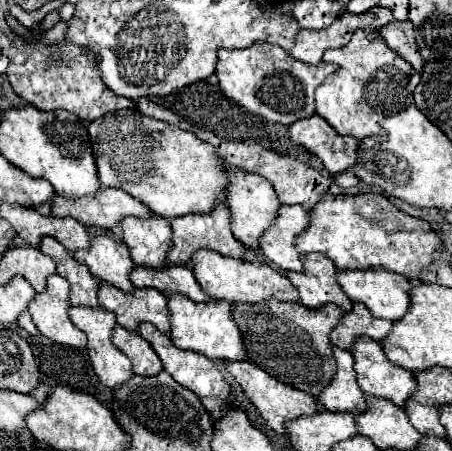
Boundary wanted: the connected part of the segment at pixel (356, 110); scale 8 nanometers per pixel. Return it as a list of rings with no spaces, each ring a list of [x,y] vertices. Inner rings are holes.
[[[362,29],[352,35],[346,47],[326,51],[324,61],[338,63],[340,69],[336,71],[338,79],[326,79],[316,89],[316,113],[326,119],[340,135],[352,135],[358,139],[380,135],[382,119],[414,103],[414,89],[420,83],[420,75],[414,73],[408,61],[388,49],[382,39],[368,41]]]

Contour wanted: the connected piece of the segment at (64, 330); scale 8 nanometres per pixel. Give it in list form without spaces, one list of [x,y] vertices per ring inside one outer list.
[[[56,273],[48,277],[46,291],[36,293],[28,303],[32,321],[44,337],[68,347],[86,347],[84,333],[68,317],[68,307],[68,281]]]

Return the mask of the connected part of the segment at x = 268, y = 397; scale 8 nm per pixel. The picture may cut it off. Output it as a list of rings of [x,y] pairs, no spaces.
[[[224,361],[226,371],[230,371],[230,375],[236,379],[236,383],[242,387],[242,391],[246,393],[246,397],[250,399],[250,403],[254,405],[254,409],[262,415],[262,419],[266,421],[266,425],[270,429],[274,429],[276,433],[284,433],[284,423],[290,419],[296,419],[300,415],[312,415],[318,411],[316,407],[316,399],[304,391],[292,389],[284,383],[280,383],[278,379],[270,377],[266,371],[262,371],[260,367],[252,365],[250,361]]]

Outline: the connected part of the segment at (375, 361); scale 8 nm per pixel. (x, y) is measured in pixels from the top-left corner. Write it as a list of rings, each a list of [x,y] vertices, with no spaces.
[[[358,337],[354,343],[352,343],[352,351],[354,355],[354,371],[356,371],[356,381],[360,385],[360,389],[368,395],[374,395],[374,397],[382,397],[382,399],[388,399],[392,401],[394,405],[398,407],[404,407],[406,399],[414,393],[416,389],[416,381],[414,381],[414,375],[406,369],[400,369],[396,365],[392,365],[388,361],[388,357],[384,355],[380,343],[372,341],[370,337]]]

